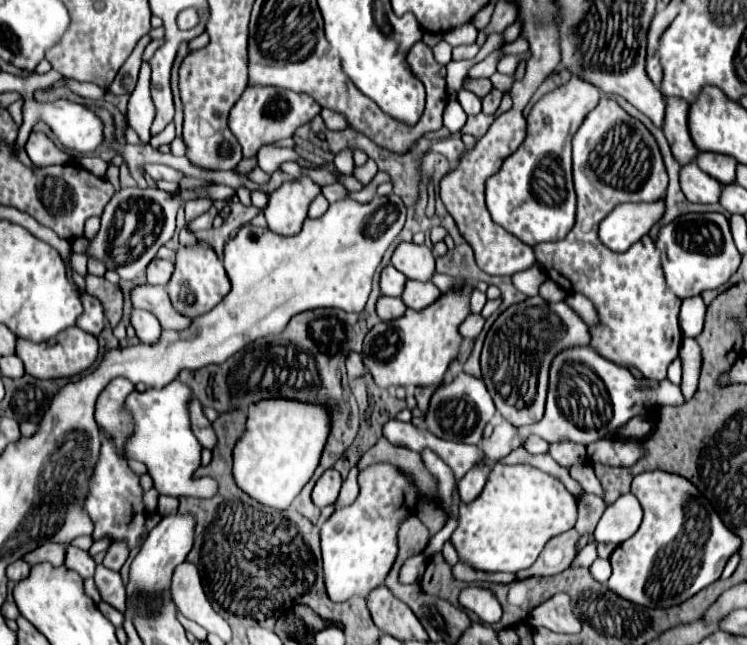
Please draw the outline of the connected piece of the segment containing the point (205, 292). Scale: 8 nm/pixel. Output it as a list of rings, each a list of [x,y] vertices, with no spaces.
[[[197,241],[193,245],[179,245],[175,253],[175,273],[167,283],[167,293],[171,297],[173,307],[189,319],[195,319],[211,311],[229,293],[229,277],[217,253],[207,241]]]

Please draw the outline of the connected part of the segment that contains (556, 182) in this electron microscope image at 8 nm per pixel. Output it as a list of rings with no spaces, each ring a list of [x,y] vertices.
[[[571,77],[565,85],[557,87],[555,91],[545,93],[529,111],[527,115],[527,137],[519,145],[519,149],[509,155],[499,173],[487,179],[487,209],[491,213],[491,219],[501,225],[505,231],[515,235],[519,241],[527,245],[537,245],[543,241],[559,241],[563,239],[571,227],[575,225],[575,189],[573,189],[573,177],[571,177],[571,139],[587,113],[599,103],[599,89],[591,83]]]

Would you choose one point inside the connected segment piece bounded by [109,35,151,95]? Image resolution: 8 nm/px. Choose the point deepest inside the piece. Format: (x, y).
(125, 81)

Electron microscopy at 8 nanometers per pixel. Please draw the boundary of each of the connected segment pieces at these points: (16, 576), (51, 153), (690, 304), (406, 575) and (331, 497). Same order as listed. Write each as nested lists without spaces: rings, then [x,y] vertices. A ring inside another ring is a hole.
[[[15,561],[15,563],[11,563],[9,567],[7,567],[7,579],[11,579],[11,581],[21,581],[23,577],[27,577],[29,575],[29,565],[25,563],[25,561]]]
[[[31,131],[25,149],[27,149],[29,159],[37,167],[63,165],[63,163],[69,163],[69,159],[71,159],[63,149],[55,147],[55,143],[43,131]]]
[[[689,297],[681,305],[679,323],[685,333],[685,337],[697,337],[703,329],[703,317],[705,317],[705,303],[703,297]]]
[[[423,553],[409,557],[399,571],[399,583],[417,583],[425,573],[425,565],[427,565],[427,559]]]
[[[327,469],[315,483],[313,487],[313,503],[317,507],[325,507],[329,503],[335,503],[337,501],[337,495],[339,495],[339,489],[341,489],[341,475],[335,471],[335,469]]]

